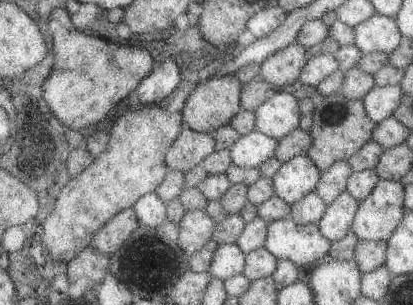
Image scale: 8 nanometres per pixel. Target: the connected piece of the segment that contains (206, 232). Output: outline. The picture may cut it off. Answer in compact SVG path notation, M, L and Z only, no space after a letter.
M194 209L185 211L176 226L178 227L177 247L189 256L210 240L216 223L203 209Z

